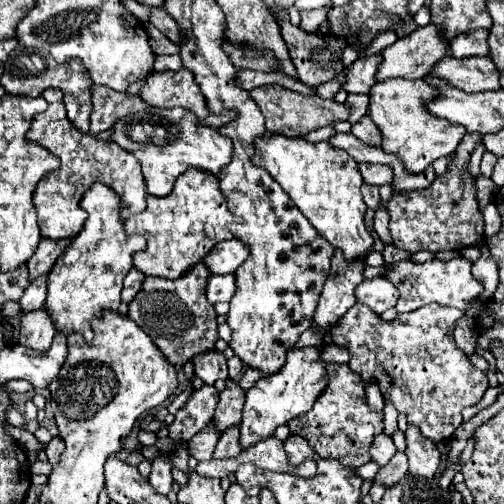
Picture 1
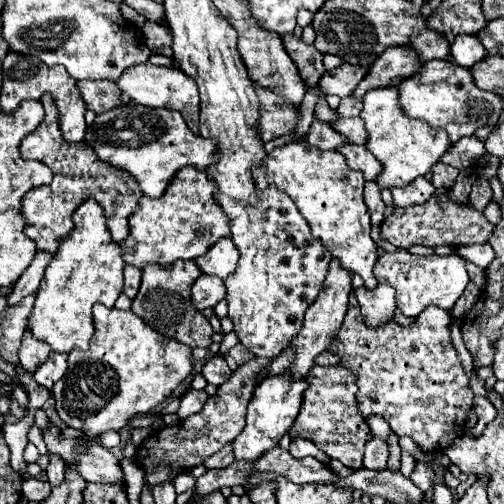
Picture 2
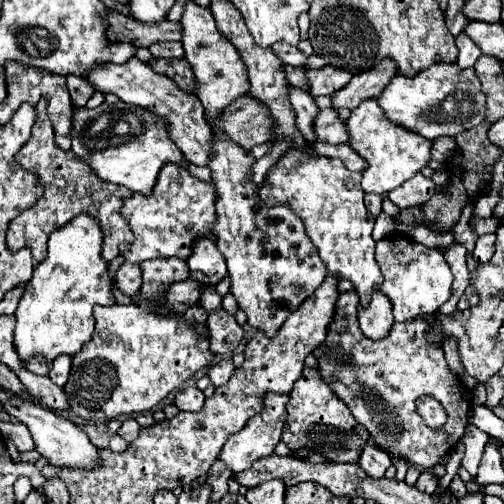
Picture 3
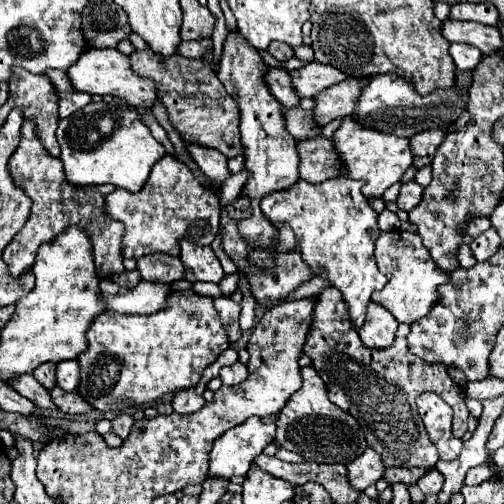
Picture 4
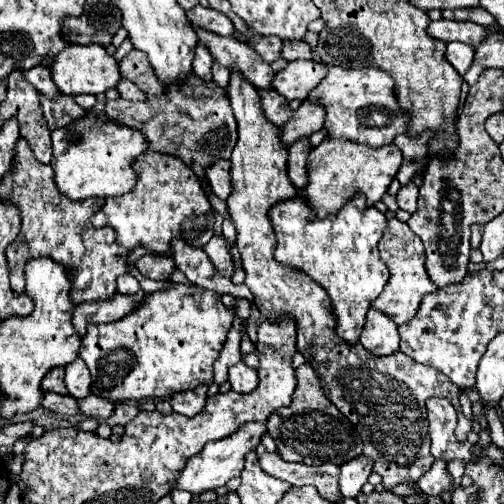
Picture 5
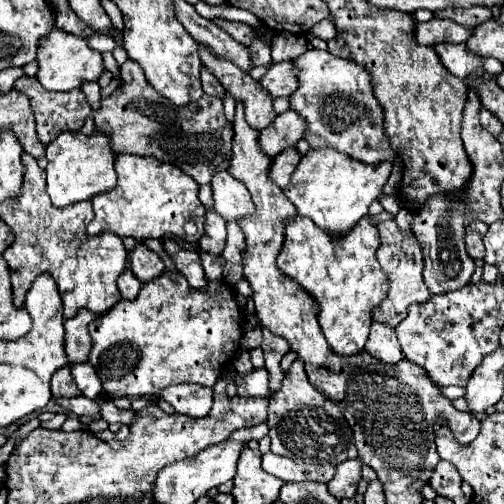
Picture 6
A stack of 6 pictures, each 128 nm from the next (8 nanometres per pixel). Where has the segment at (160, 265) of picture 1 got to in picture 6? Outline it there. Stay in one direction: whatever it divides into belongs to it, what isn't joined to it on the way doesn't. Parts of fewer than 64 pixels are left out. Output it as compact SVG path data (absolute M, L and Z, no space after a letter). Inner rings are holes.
M120 154L116 158L118 186L110 192L92 198L94 204L94 220L88 224L88 234L96 236L96 232L110 230L120 238L164 238L164 236L184 236L184 222L196 222L198 230L204 228L206 208L198 200L198 184L184 174L174 164L164 164L156 158L148 156L132 156Z

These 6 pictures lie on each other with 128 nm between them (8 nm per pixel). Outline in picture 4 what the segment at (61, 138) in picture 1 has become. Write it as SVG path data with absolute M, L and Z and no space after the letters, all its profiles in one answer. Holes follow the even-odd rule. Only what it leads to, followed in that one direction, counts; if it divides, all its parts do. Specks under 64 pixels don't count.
M26 120L22 124L22 140L18 150L12 154L8 168L12 172L14 182L32 198L30 216L24 228L12 238L12 242L4 250L4 260L14 278L18 278L24 270L28 270L34 264L40 244L44 244L46 240L52 240L68 226L80 226L90 236L94 246L96 272L100 272L102 280L110 272L116 272L116 274L124 272L124 266L122 266L124 224L120 224L118 220L112 220L112 216L104 212L104 198L114 190L110 184L104 184L100 188L76 188L74 184L68 184L60 158L50 156L48 150L40 144L40 138L36 136L36 124L32 124L32 120Z

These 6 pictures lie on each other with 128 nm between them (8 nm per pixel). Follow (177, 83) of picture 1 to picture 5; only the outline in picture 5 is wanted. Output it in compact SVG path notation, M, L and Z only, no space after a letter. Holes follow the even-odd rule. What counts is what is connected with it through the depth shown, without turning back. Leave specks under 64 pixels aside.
M70 44L56 56L52 64L52 80L64 94L102 94L108 88L116 88L116 84L122 80L122 74L118 60L110 56L102 46ZM220 160L220 162L212 164L212 168L208 168L206 176L208 176L208 184L214 190L214 194L220 200L226 200L232 192L232 178L228 176L228 160Z

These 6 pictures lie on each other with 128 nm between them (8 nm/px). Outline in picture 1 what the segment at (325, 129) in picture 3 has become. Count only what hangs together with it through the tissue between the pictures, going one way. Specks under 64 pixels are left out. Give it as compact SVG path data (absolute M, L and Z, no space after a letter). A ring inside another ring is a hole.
M366 114L358 124L354 124L352 134L354 134L356 138L360 138L362 142L370 144L370 146L380 146L380 132L378 132L376 124L372 124L372 120L370 120L368 114Z

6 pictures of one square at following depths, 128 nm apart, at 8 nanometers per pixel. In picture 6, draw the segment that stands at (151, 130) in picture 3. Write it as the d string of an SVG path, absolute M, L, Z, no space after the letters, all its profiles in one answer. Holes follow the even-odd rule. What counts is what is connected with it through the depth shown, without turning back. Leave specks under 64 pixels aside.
M94 130L90 136L76 132L62 132L46 148L48 156L48 196L54 206L70 206L82 200L90 200L98 194L104 194L116 186L114 160L116 152L110 146L110 136L106 132Z

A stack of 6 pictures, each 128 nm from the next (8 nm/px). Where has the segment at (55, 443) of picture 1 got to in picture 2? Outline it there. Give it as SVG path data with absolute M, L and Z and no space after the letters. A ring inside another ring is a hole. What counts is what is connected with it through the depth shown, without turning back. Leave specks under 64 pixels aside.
M50 456L50 464L48 464L48 468L46 468L48 482L54 484L54 486L60 484L60 480L64 478L64 468L66 468L64 460L60 460L58 456Z

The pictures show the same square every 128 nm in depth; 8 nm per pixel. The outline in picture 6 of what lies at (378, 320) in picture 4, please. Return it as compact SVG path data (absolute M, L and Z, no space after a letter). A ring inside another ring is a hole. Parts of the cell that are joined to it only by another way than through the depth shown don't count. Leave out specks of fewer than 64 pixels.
M376 320L370 326L370 336L366 340L366 352L384 364L396 364L404 358L394 328L388 324L380 324Z

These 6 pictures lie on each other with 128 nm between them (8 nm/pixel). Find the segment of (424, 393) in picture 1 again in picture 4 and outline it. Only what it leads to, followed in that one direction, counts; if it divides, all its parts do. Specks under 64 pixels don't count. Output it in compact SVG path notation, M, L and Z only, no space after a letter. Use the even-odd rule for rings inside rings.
M326 288L318 294L314 324L308 332L304 354L312 358L312 366L324 380L330 400L360 422L366 432L368 446L382 456L386 466L432 468L440 456L420 420L414 402L416 396L422 392L436 392L446 404L452 406L452 434L456 438L466 434L468 408L464 404L462 388L448 376L444 364L428 364L408 352L408 332L410 324L400 324L392 346L384 350L366 348L358 336L358 330L352 328L352 320L348 320L348 308L340 292L336 292L336 288Z

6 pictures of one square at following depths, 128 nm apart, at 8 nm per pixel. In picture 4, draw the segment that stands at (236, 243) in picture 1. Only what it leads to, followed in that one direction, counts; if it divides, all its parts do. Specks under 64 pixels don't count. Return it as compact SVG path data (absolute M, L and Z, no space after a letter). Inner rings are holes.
M182 242L180 260L186 268L188 282L214 282L218 284L224 278L224 270L220 266L218 256L210 246L198 246L192 242Z

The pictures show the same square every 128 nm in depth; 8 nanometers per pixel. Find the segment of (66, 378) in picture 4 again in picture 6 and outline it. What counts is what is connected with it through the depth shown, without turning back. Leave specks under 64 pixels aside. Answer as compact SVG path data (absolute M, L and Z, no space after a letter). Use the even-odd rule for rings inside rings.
M88 362L86 364L72 364L70 372L72 372L72 378L74 378L74 382L76 382L82 396L96 398L102 392L100 380L98 380L94 368Z

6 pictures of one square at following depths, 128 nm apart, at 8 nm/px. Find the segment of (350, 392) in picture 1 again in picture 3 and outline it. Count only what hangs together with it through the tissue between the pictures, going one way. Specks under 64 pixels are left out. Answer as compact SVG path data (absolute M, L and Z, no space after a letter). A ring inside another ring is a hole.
M304 368L300 380L296 380L290 402L288 402L288 420L284 424L282 442L290 446L290 450L298 450L302 446L314 448L314 452L324 454L332 462L358 462L362 448L366 446L370 434L368 430L356 422L350 414L348 406L324 384L320 372L316 368Z

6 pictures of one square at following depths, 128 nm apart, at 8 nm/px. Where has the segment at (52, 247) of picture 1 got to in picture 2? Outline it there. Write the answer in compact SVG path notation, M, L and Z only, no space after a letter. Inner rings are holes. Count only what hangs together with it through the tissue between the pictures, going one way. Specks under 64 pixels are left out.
M36 252L34 260L28 266L28 270L24 272L24 276L20 276L20 280L14 284L14 292L8 296L8 302L10 304L16 304L24 296L36 292L36 288L40 286L40 280L42 280L44 270L50 264L50 260L52 260L52 254L50 252Z

